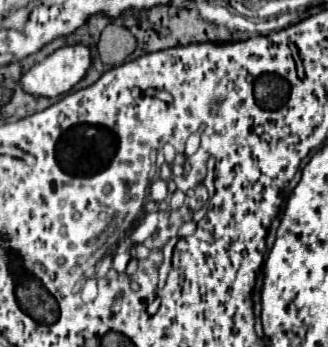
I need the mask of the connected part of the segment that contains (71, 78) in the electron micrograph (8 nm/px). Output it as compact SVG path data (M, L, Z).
M69 45L51 53L21 77L21 87L35 96L59 97L71 91L91 69L87 45Z

